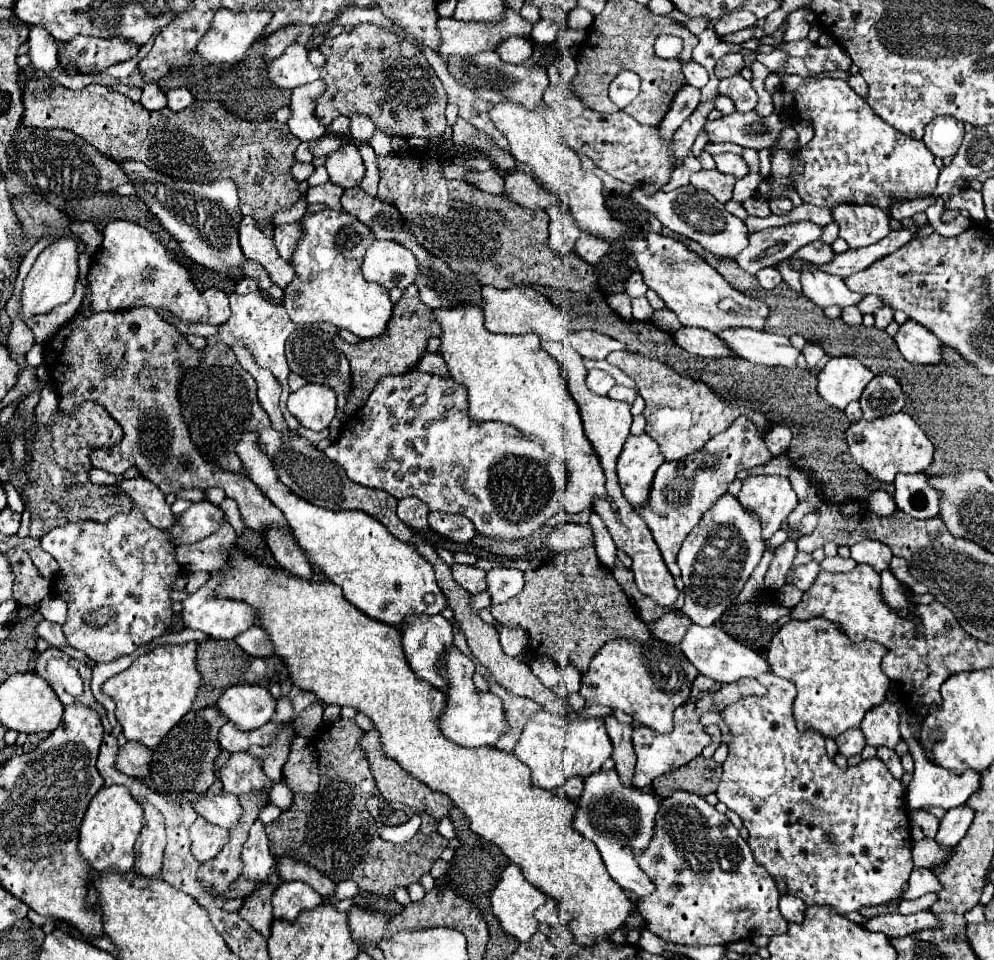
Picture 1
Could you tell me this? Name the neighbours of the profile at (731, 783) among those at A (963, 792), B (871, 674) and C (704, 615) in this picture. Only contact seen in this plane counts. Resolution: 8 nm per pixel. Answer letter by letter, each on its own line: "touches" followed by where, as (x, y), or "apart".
A: touches (903, 800)
B: touches (792, 707)
C: apart

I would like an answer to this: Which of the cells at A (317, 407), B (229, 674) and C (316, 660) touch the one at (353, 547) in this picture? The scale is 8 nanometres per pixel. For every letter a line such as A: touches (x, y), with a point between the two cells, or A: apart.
A: apart
B: apart
C: touches (360, 609)

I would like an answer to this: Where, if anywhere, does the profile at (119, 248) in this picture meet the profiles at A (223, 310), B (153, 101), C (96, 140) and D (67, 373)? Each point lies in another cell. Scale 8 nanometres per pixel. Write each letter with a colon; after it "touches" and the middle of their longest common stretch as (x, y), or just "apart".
A: touches (207, 305)
B: apart
C: apart
D: touches (117, 311)

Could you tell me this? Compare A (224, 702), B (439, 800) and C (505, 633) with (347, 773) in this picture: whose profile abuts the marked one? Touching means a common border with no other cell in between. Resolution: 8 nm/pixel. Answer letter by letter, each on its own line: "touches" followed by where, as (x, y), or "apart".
A: apart
B: touches (368, 763)
C: apart

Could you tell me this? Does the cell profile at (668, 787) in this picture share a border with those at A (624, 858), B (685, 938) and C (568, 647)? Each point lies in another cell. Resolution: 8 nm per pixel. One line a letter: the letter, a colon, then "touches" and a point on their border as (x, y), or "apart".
A: touches (655, 794)
B: touches (684, 791)
C: apart

